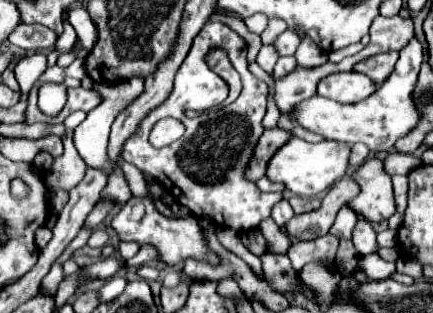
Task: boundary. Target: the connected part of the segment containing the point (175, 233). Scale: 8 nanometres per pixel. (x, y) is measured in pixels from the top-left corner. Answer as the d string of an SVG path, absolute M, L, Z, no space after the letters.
M132 196L122 208L120 212L114 216L112 220L114 230L118 232L120 240L136 240L138 244L154 244L160 254L162 260L166 264L180 264L186 260L202 260L208 262L212 266L220 266L222 258L208 246L208 240L202 232L202 228L198 226L196 218L190 216L186 220L174 220L174 218L166 218L152 202L152 196L144 196L144 198L136 198Z

